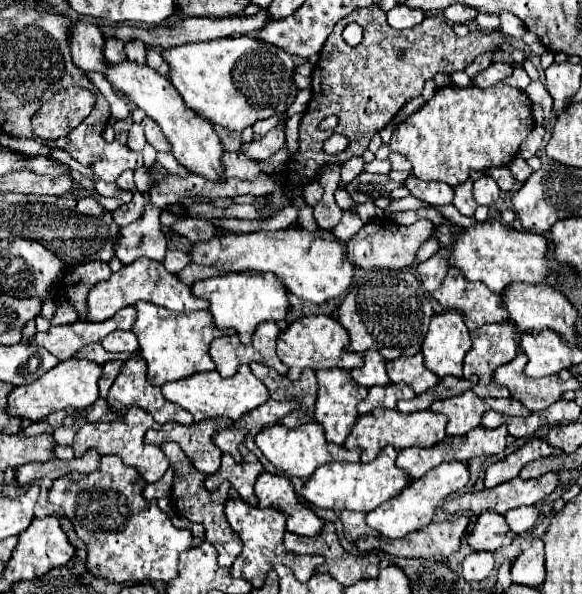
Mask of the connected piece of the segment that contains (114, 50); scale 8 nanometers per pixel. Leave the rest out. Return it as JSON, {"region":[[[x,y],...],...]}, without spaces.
{"region":[[[105,40],[105,58],[109,64],[121,64],[127,60],[121,40]]]}

